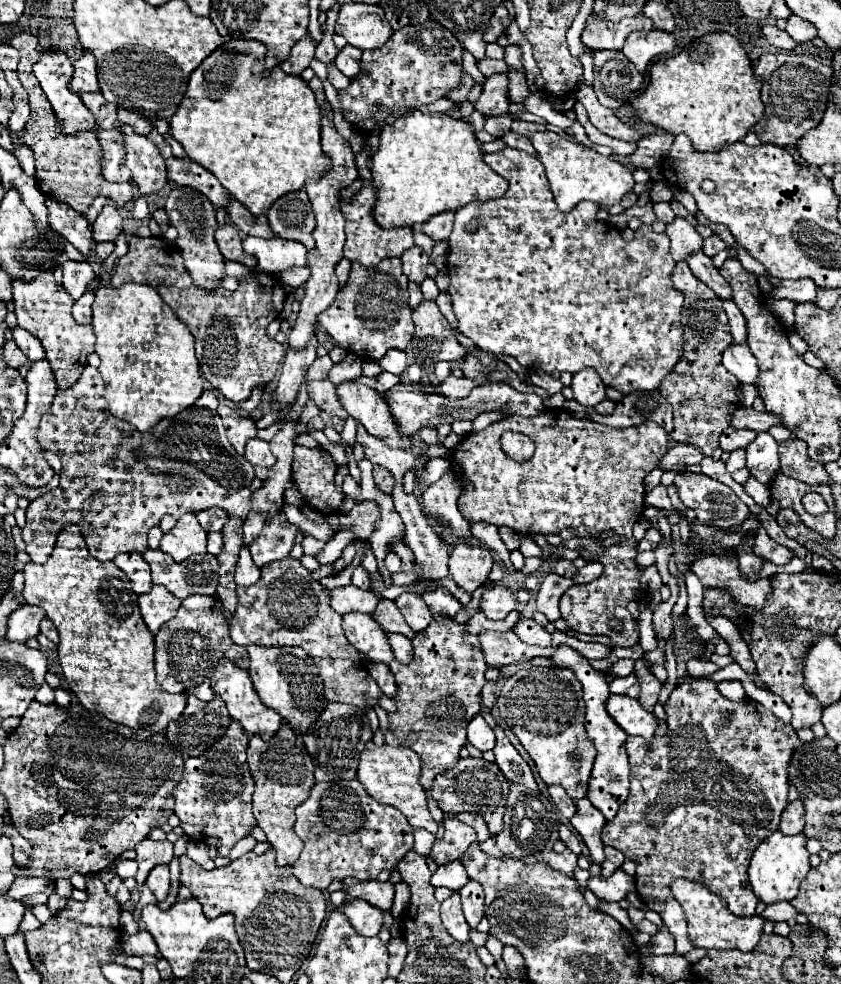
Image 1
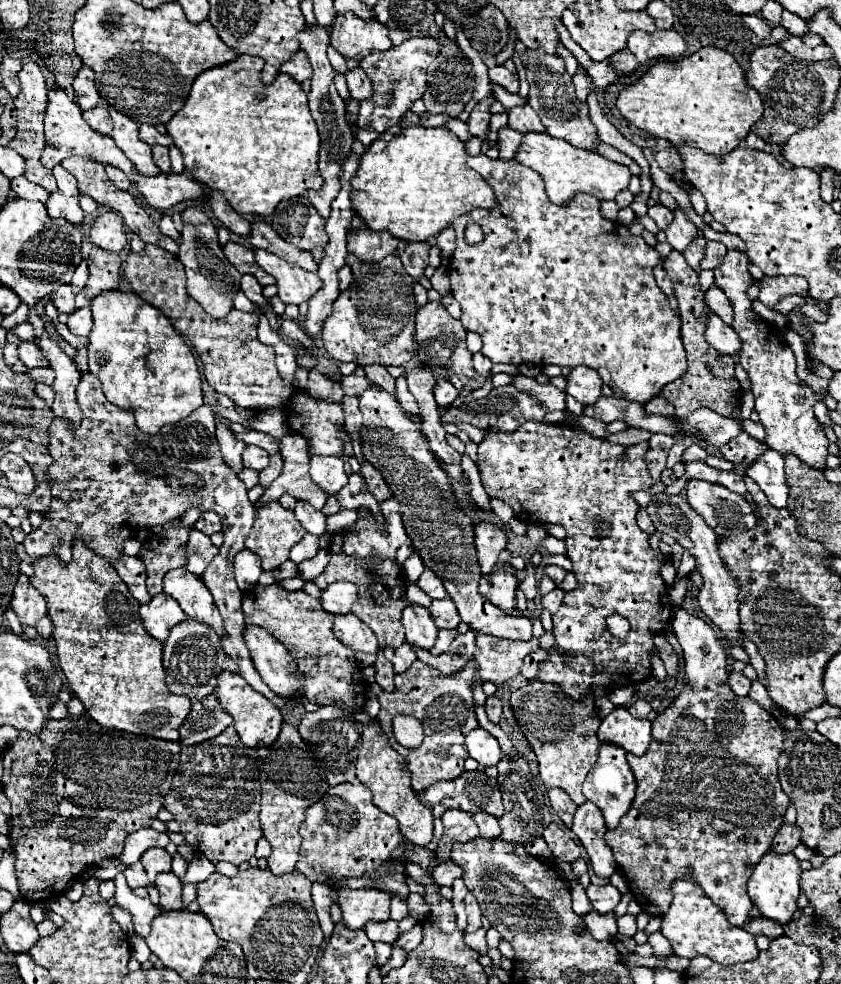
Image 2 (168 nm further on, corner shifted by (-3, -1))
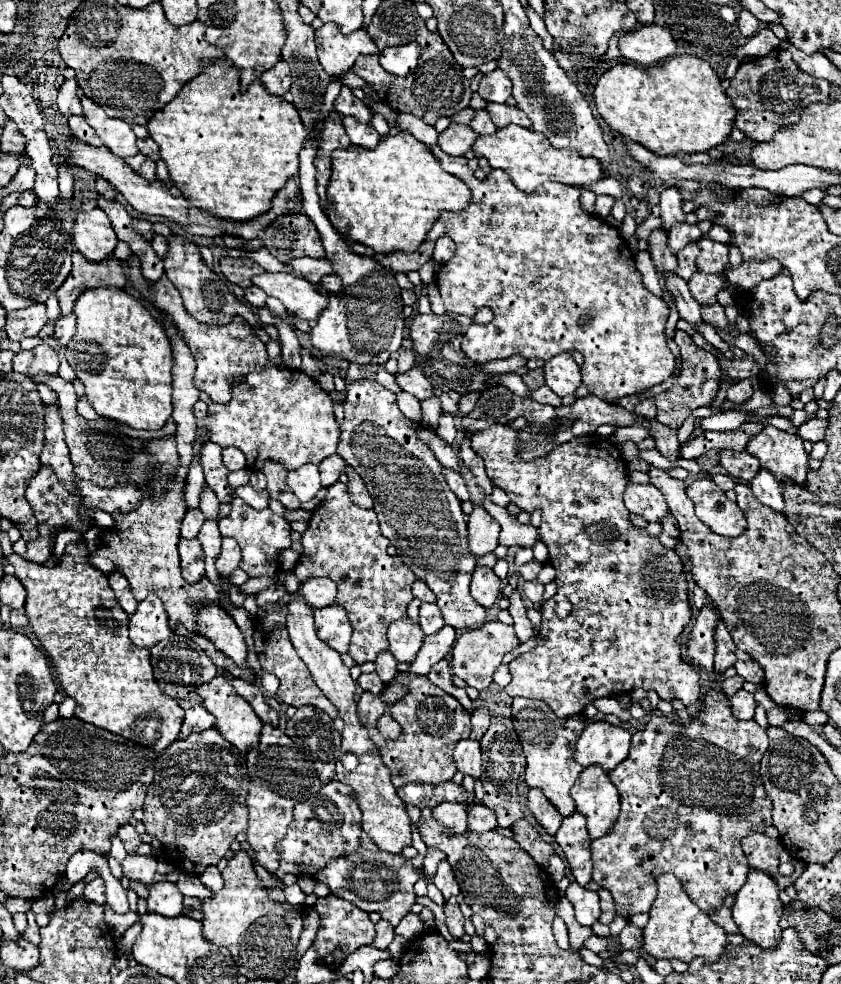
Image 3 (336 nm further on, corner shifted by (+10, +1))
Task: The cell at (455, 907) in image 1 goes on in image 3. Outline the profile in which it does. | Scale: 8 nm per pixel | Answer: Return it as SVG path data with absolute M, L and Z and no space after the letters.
M440 862L438 872L436 872L436 876L434 876L434 880L432 880L432 882L434 882L434 884L436 884L436 888L442 892L442 896L444 896L444 898L456 896L456 894L460 892L458 882L456 882L456 878L454 878L452 868L450 868L450 864L448 864L448 862Z

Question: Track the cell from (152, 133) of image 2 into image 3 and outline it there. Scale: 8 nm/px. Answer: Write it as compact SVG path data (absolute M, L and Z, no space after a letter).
M144 138L144 140L136 140L136 144L138 144L138 150L144 154L144 156L148 156L148 158L152 158L154 162L158 162L160 160L160 150L158 150L158 144L152 140L152 138Z

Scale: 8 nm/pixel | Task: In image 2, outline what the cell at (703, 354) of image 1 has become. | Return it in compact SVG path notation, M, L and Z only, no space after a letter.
M671 250L667 254L667 258L663 260L663 268L665 268L667 276L673 282L675 298L679 302L681 338L683 338L683 346L685 346L687 362L689 362L687 372L677 382L663 388L663 396L675 406L675 414L679 418L689 416L697 408L709 408L709 410L713 410L713 412L717 412L721 416L729 416L733 412L733 408L741 400L741 386L739 386L739 382L735 378L735 362L733 362L733 358L713 350L705 340L705 324L707 324L707 310L709 308L705 304L703 292L697 286L699 274L685 262L683 254L677 252L677 250Z

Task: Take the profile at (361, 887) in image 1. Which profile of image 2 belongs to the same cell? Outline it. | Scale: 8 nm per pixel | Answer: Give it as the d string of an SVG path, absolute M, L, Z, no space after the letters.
M341 888L337 892L337 904L343 912L343 924L349 930L363 930L367 922L389 920L391 896L375 888L365 890Z

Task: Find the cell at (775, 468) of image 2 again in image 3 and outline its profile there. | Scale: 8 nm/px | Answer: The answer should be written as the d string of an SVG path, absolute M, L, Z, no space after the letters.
M760 468L758 474L752 478L750 482L752 494L766 506L770 506L772 510L784 510L784 500L782 500L782 490L780 490L780 482L772 476L772 472L768 472L766 468Z

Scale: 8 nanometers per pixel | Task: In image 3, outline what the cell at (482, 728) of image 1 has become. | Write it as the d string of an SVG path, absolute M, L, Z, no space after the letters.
M460 740L454 748L454 762L462 774L472 778L480 778L482 774L482 760L480 760L480 744L476 740Z

